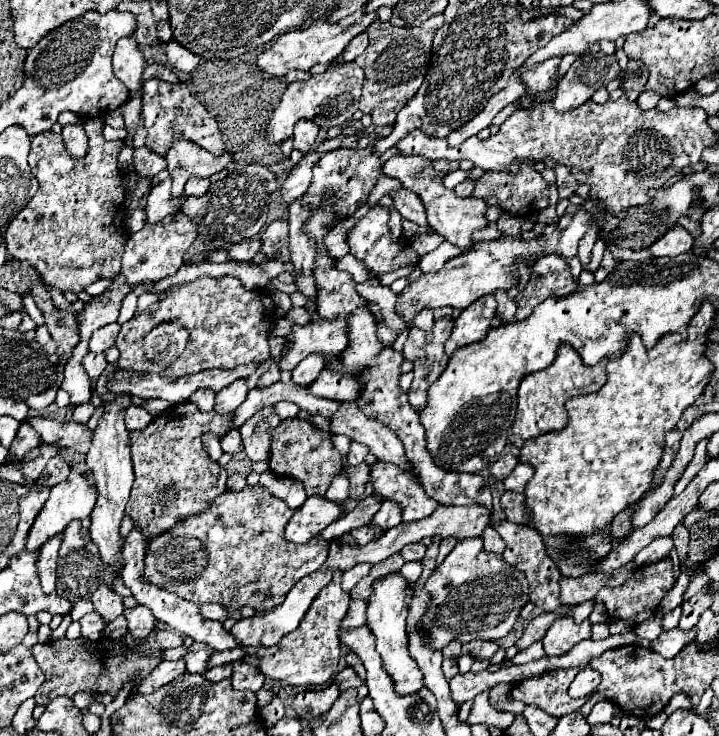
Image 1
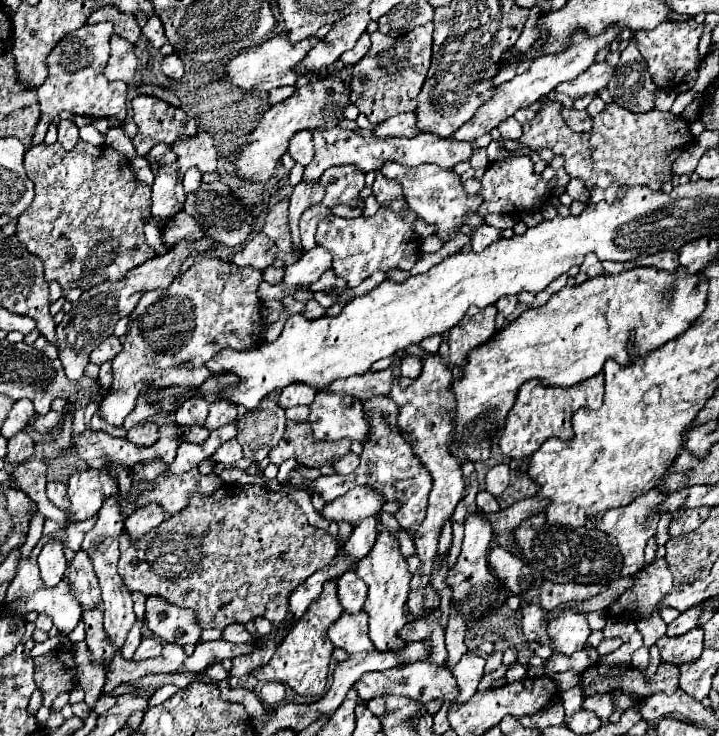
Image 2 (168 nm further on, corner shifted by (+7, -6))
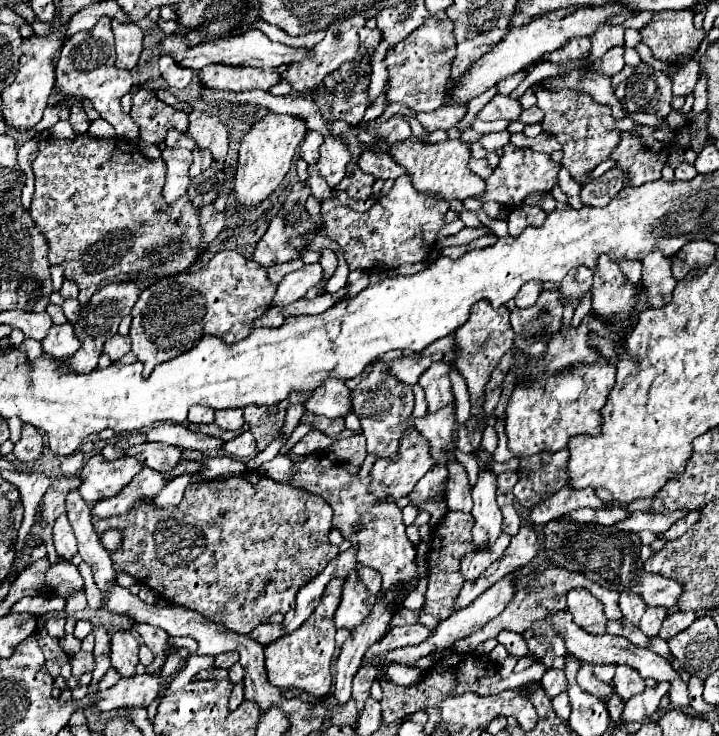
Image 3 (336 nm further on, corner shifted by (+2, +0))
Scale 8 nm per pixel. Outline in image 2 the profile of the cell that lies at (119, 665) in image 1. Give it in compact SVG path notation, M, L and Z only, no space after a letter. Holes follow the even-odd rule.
M55 649L35 657L35 681L43 693L43 707L51 707L59 693L69 693L79 685L77 665L69 649Z

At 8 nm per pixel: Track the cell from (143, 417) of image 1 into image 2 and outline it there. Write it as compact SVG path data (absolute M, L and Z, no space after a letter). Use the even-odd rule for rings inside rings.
M139 423L139 425L133 425L129 431L127 431L127 441L135 443L135 445L153 445L159 435L157 435L157 429L159 425L157 423Z

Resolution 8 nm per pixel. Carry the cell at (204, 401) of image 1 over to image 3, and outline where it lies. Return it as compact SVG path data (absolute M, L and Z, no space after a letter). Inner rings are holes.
M194 405L188 413L190 423L214 423L214 409L208 405Z

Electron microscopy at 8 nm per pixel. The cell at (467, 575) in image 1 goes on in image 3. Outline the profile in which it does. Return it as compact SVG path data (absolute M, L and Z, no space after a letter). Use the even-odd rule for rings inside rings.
M486 469L478 475L476 485L472 487L472 499L472 517L476 519L472 529L474 543L478 549L486 549L502 533L502 511L496 505L496 473Z

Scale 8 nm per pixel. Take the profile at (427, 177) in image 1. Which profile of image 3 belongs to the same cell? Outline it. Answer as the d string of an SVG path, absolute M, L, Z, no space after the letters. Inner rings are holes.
M420 139L416 141L404 141L404 143L394 143L390 147L390 155L396 159L396 163L400 163L406 173L412 175L414 179L414 187L418 191L434 191L438 195L442 195L446 201L452 199L460 199L464 201L466 197L474 197L478 193L484 191L484 181L480 177L476 177L470 167L470 145L456 139L446 139L442 143L424 143Z

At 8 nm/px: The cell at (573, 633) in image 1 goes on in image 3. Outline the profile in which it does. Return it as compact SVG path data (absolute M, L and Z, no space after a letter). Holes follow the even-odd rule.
M572 589L568 593L568 611L572 613L574 623L592 635L606 633L606 615L604 605L586 589Z

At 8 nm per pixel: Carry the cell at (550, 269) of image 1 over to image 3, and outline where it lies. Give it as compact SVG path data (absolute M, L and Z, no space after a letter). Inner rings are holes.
M542 291L536 305L514 309L510 321L516 333L514 349L528 357L544 355L550 337L562 327L562 303L558 291Z

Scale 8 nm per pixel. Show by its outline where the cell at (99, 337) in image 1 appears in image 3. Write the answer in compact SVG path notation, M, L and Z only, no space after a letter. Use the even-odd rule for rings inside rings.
M114 335L112 339L106 341L104 345L104 353L110 355L112 361L118 361L120 357L124 357L130 351L130 337L122 337L122 335Z

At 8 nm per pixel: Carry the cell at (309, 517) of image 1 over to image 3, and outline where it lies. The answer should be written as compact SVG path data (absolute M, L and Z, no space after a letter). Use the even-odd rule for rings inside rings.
M410 419L408 421L408 427L406 427L406 433L402 433L402 441L400 441L400 447L398 447L398 457L394 459L378 459L372 467L372 485L370 485L370 491L378 497L378 499L384 499L384 497L392 497L394 501L398 501L400 497L406 497L414 485L434 467L434 459L430 457L430 449L426 449L426 441L422 441L422 433L418 433L414 429L414 421Z

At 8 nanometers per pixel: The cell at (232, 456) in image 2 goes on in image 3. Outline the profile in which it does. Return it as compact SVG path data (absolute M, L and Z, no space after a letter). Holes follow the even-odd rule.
M246 431L246 433L238 435L236 439L228 441L228 443L224 445L224 451L226 451L226 455L236 457L236 459L248 459L248 457L252 457L254 451L256 451L256 441L254 441L252 433Z

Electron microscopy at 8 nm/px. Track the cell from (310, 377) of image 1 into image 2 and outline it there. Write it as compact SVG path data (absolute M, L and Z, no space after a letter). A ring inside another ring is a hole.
M293 383L281 391L281 407L311 405L315 395L317 395L315 387L309 387L307 383Z

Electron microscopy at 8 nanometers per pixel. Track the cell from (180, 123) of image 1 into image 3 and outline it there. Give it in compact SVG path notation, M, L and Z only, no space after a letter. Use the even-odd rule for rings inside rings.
M150 89L134 93L130 117L140 125L140 143L160 143L172 127L182 133L188 129L188 113L166 105Z

